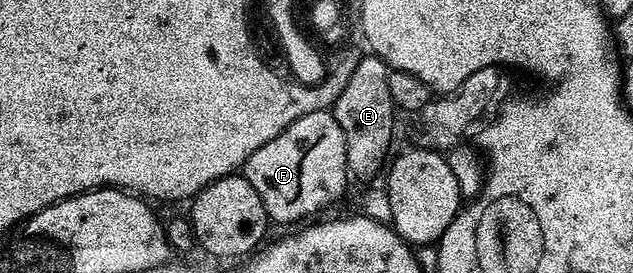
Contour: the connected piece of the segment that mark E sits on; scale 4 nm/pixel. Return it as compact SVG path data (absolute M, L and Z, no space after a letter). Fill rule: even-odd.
M376 56L358 57L357 67L347 80L343 92L331 107L339 128L343 128L343 140L347 144L347 164L350 175L369 178L377 169L384 167L385 156L393 142L393 112L395 105L388 88L389 66Z

